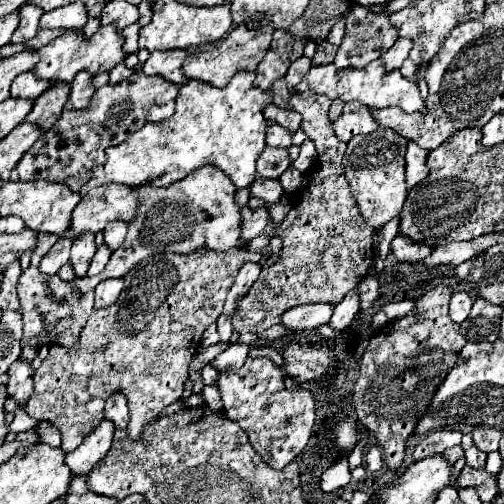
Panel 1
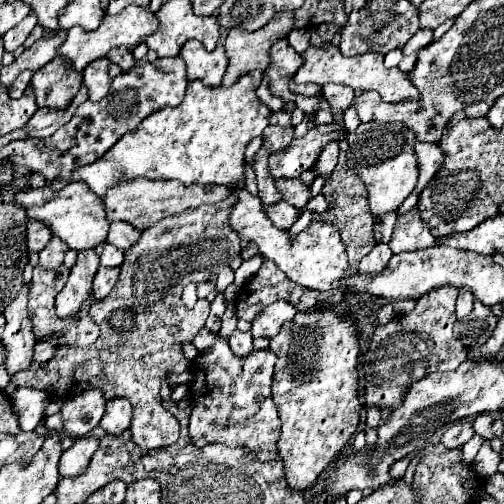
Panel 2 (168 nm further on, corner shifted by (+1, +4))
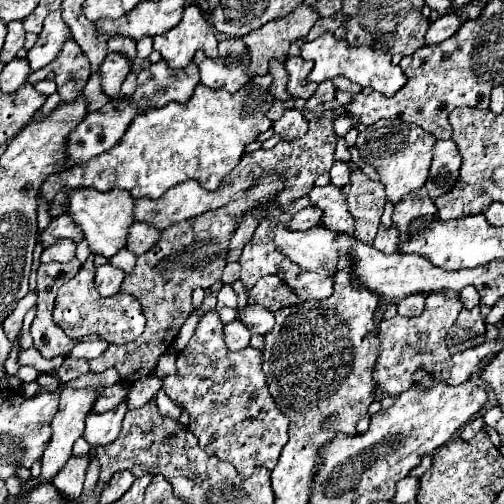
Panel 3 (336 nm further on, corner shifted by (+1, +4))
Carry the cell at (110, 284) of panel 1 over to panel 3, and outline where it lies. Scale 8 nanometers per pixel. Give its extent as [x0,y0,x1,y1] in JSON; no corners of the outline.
[96,263,124,297]

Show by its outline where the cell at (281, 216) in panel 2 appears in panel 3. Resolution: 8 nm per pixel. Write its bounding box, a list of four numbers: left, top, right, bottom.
[286,207,322,231]

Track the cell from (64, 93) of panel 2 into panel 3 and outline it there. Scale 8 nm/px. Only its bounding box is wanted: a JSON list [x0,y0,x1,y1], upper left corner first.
[28,39,90,103]

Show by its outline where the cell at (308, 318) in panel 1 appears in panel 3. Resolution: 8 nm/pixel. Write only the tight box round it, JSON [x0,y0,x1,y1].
[238,305,274,335]

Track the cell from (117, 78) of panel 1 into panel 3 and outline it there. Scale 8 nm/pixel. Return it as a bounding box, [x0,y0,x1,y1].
[108,37,136,61]

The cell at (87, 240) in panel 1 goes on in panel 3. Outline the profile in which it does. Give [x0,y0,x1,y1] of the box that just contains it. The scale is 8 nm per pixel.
[54,255,146,343]

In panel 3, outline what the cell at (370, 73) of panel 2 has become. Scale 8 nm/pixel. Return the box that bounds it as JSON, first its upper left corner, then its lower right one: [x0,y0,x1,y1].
[302,33,406,97]

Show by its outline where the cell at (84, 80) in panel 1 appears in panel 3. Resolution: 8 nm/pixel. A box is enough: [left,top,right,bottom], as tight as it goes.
[98,53,130,97]

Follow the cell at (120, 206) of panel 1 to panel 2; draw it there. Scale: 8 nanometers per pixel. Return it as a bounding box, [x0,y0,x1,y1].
[104,179,232,231]

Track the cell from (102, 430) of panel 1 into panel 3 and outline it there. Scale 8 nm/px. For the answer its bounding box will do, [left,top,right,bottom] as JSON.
[52,455,90,499]

